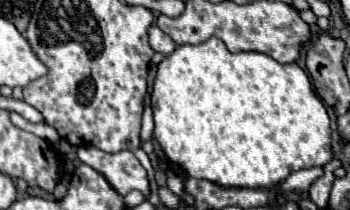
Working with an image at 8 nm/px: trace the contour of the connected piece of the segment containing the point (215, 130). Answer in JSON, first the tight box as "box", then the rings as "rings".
{"box":[150,38,334,188],"rings":[[[210,38],[208,42],[196,44],[196,46],[184,44],[184,46],[178,46],[170,56],[166,56],[158,64],[158,72],[156,72],[150,104],[152,104],[152,112],[154,112],[154,124],[156,124],[154,138],[162,146],[166,158],[172,162],[172,166],[176,166],[184,176],[190,176],[190,178],[210,180],[210,182],[222,184],[222,186],[270,188],[274,184],[286,180],[286,176],[290,172],[294,172],[294,170],[312,168],[312,166],[326,166],[334,158],[334,152],[332,152],[332,146],[330,146],[330,118],[328,118],[328,112],[326,112],[322,100],[312,90],[308,74],[296,62],[280,64],[274,58],[268,58],[268,54],[260,54],[260,52],[238,52],[238,54],[232,54],[232,52],[228,52],[228,48],[224,46],[224,42],[220,38]]]}

